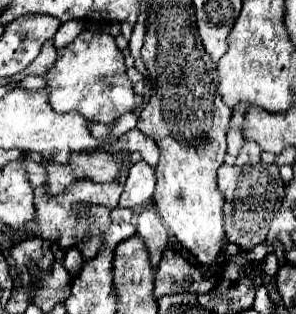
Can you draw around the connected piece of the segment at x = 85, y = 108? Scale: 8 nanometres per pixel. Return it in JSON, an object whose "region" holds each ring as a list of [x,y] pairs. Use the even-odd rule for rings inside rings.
{"region":[[[84,31],[80,33],[70,45],[58,49],[58,59],[56,63],[48,69],[48,73],[44,75],[48,89],[50,89],[50,107],[58,113],[68,113],[68,111],[76,111],[80,115],[84,115],[88,121],[96,121],[96,123],[104,123],[110,125],[114,123],[120,115],[128,113],[128,111],[138,111],[144,103],[142,95],[136,95],[132,89],[132,83],[126,75],[126,65],[124,65],[124,55],[118,49],[118,45],[114,43],[114,37],[102,31]]]}

